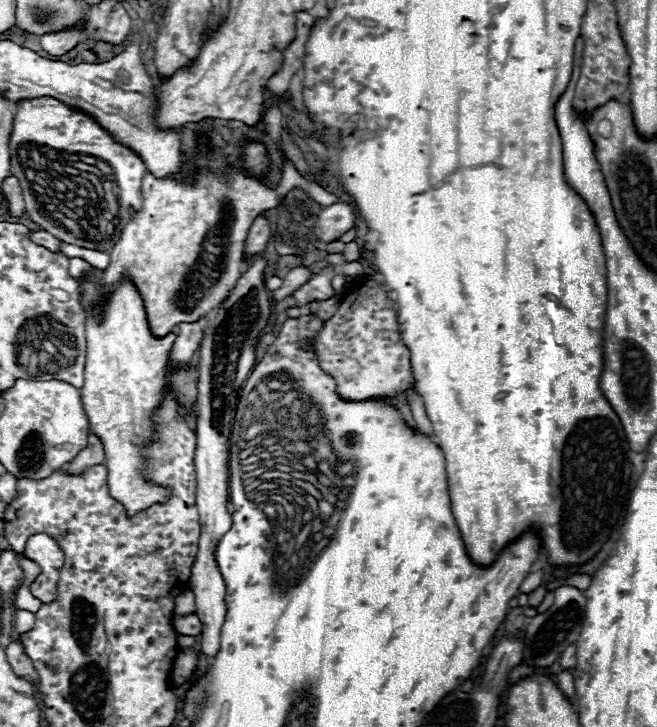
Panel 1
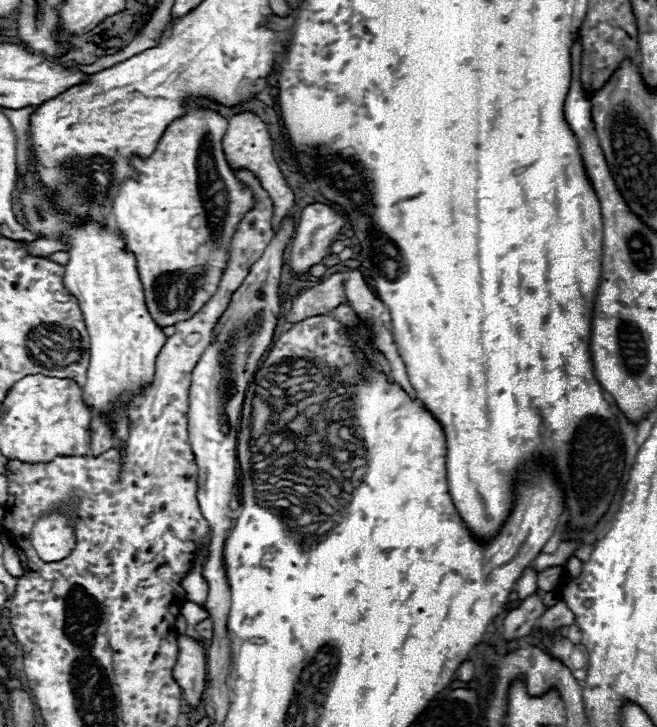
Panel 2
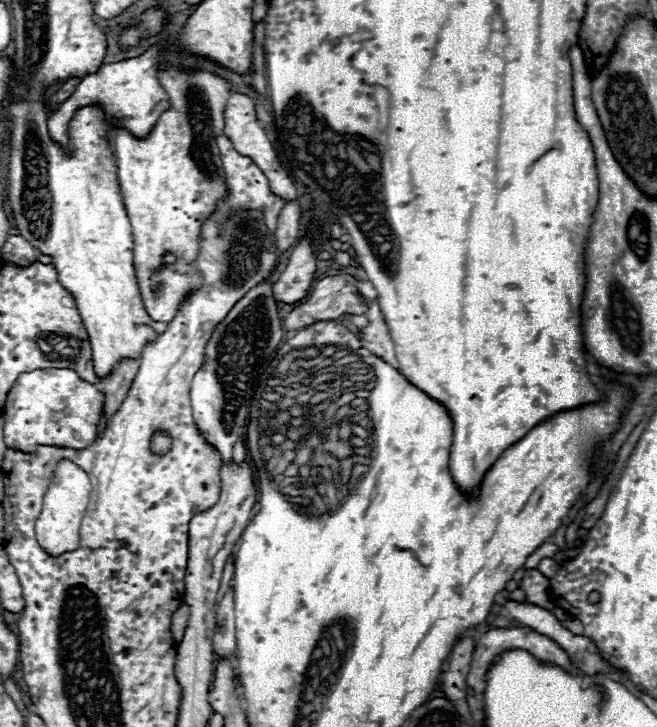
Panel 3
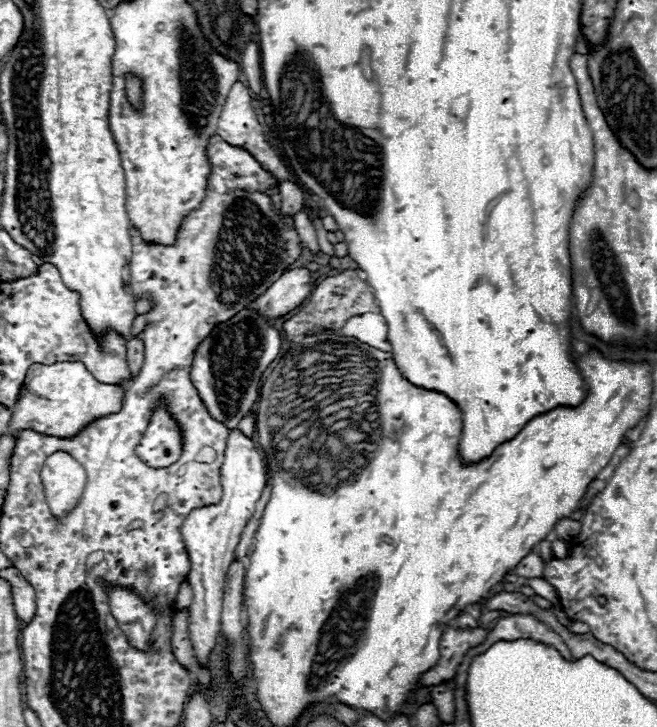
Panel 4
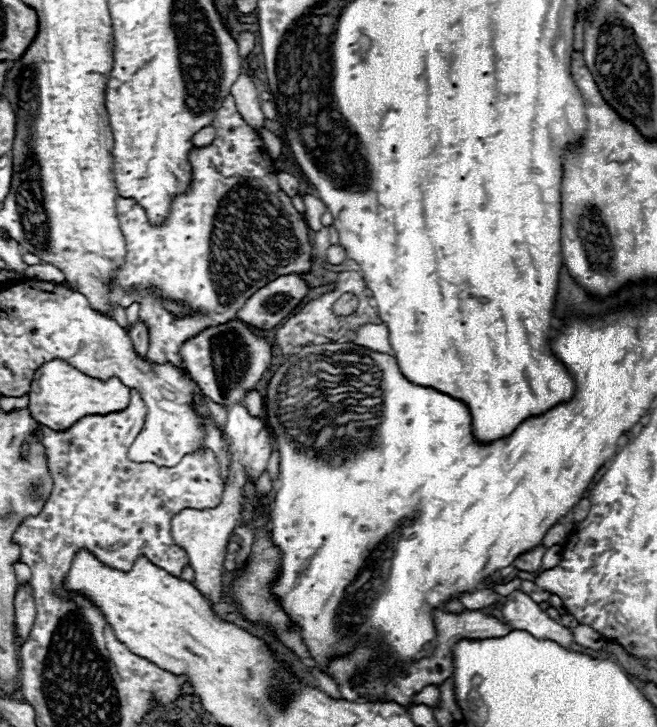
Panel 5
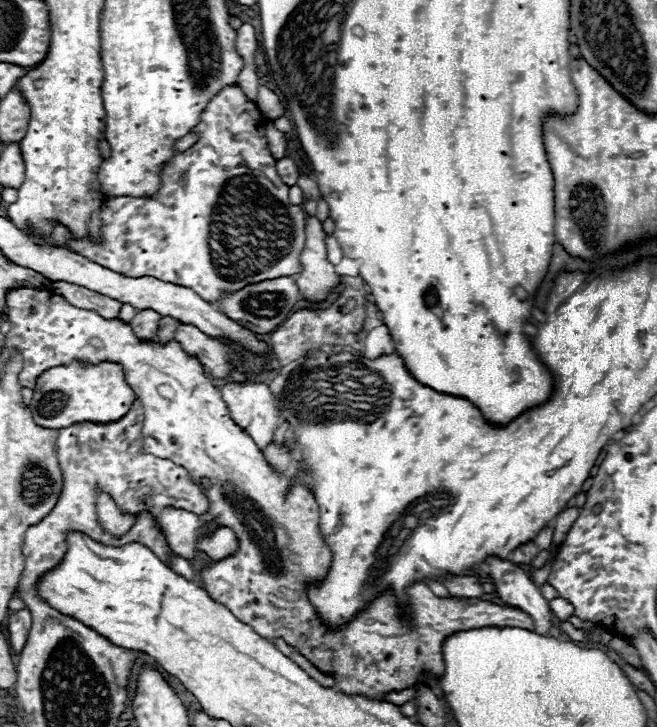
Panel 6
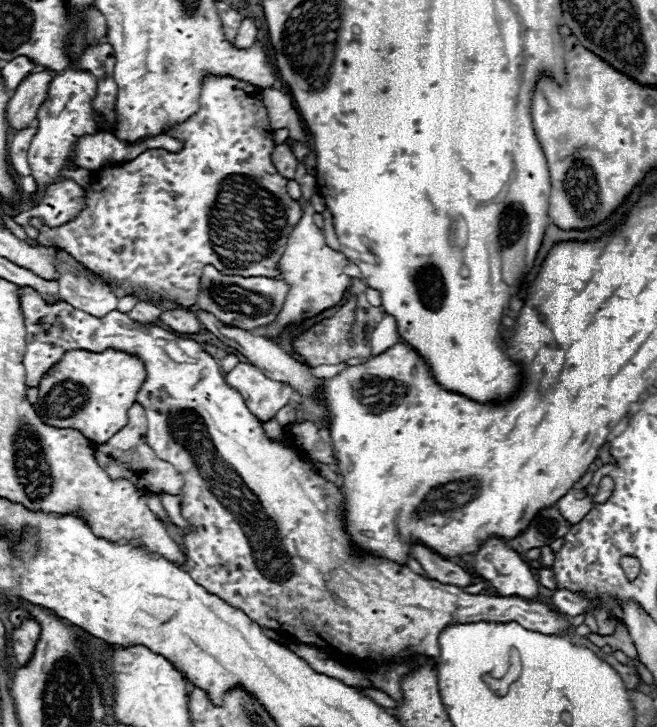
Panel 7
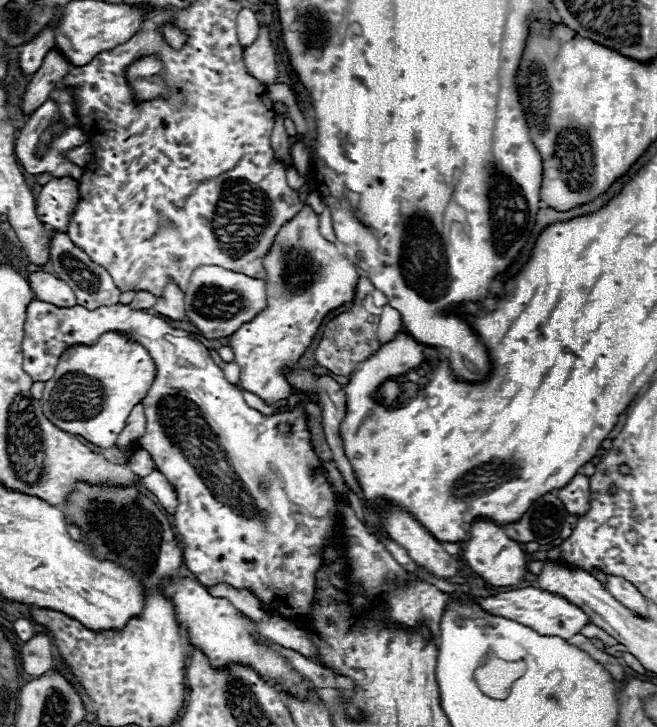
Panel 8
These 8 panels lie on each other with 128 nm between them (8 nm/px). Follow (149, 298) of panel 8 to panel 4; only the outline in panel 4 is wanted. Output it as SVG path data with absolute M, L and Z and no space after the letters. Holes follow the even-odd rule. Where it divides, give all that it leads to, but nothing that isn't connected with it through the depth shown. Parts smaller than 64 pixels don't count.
M130 338L126 344L126 358L128 358L128 368L132 376L136 376L142 368L144 362L144 342L140 338Z

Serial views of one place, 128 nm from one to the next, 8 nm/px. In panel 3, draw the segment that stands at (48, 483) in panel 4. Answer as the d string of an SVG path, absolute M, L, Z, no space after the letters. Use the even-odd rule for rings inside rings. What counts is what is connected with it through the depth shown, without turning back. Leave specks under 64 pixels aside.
M60 460L56 466L56 472L48 484L46 496L44 496L44 508L40 512L40 518L36 520L36 536L42 548L46 548L50 554L58 556L64 552L72 552L78 548L78 528L82 514L88 504L90 496L90 478L88 474L76 466L70 460Z

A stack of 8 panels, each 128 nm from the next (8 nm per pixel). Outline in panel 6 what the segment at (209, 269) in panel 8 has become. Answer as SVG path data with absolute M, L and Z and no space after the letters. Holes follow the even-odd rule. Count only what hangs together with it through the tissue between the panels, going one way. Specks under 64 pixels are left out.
M280 276L274 280L264 280L264 282L258 282L252 286L244 286L242 290L238 290L234 294L224 294L216 302L216 306L222 314L228 314L228 318L240 322L244 328L248 328L256 334L266 334L266 332L272 332L276 326L280 326L288 318L292 306L298 300L300 300L300 292L298 292L294 278Z

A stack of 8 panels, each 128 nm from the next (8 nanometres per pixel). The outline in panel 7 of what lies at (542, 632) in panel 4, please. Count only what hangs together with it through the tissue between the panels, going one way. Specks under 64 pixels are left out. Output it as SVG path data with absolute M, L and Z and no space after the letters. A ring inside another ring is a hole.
M488 538L482 542L478 552L472 554L472 560L476 574L488 580L498 594L520 596L528 600L538 596L538 582L530 566L518 552L508 548L506 540Z

